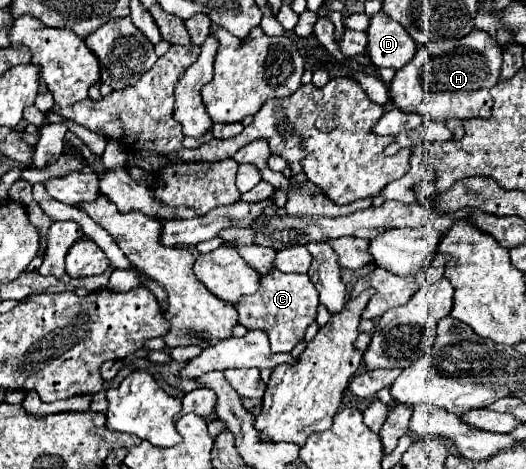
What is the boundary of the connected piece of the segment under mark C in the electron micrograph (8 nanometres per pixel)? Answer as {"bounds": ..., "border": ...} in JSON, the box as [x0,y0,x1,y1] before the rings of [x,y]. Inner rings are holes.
{"bounds":[236,270,318,353],"border":[[[272,270],[260,276],[260,288],[256,294],[242,296],[236,304],[238,320],[247,330],[264,330],[268,334],[273,353],[290,353],[304,338],[307,327],[316,320],[318,294],[308,274],[284,274]]]}

